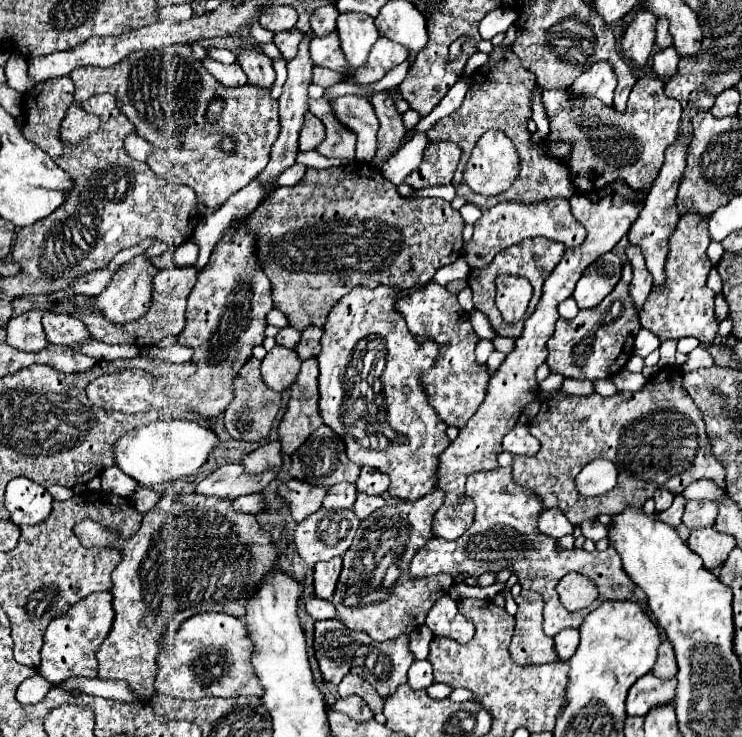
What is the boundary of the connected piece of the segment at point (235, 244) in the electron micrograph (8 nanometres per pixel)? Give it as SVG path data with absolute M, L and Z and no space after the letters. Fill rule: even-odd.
M242 222L216 244L210 262L198 274L196 294L202 294L200 300L196 296L196 302L202 302L202 312L194 318L194 336L190 332L188 342L184 342L194 350L190 362L196 366L196 374L180 380L180 406L190 408L202 418L216 418L234 400L234 378L252 356L252 348L262 344L264 318L272 310L270 280L254 256L254 240L242 228Z

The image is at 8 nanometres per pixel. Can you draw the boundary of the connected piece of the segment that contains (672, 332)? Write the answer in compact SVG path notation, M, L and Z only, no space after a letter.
M686 212L680 216L676 234L672 234L670 240L670 252L668 252L668 264L666 264L666 276L668 284L664 288L656 288L648 296L644 308L640 310L640 324L642 328L650 330L664 340L680 340L684 336L694 336L700 342L714 344L718 336L718 320L714 314L714 290L706 286L708 272L712 268L712 262L706 256L706 248L710 244L708 238L708 218L696 216L694 212Z

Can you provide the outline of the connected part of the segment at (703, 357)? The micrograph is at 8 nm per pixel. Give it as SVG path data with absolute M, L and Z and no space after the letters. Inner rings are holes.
M698 346L688 354L688 360L682 364L682 368L684 368L684 372L692 372L692 370L698 370L702 366L712 366L712 364L714 364L714 360L708 354L708 350Z

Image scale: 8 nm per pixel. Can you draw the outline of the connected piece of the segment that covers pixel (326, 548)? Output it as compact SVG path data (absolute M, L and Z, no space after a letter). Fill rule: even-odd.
M320 508L296 526L294 542L296 542L298 554L304 558L304 562L308 566L314 566L320 560L332 560L334 556L342 556L348 550L348 546L352 544L358 524L360 524L360 520L356 518L356 514L352 510L332 512L328 508Z

